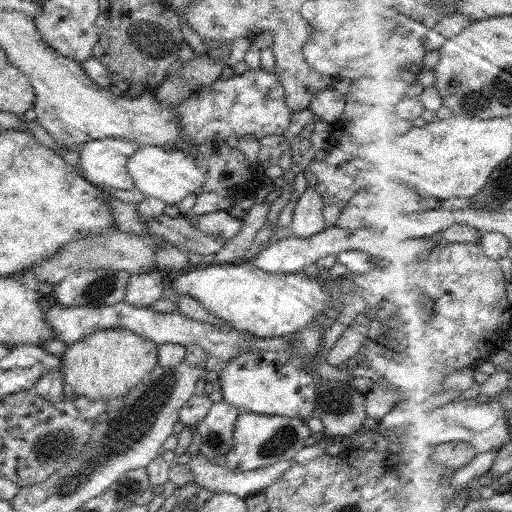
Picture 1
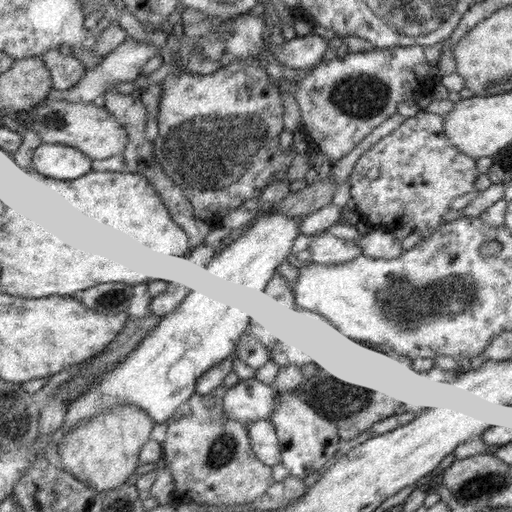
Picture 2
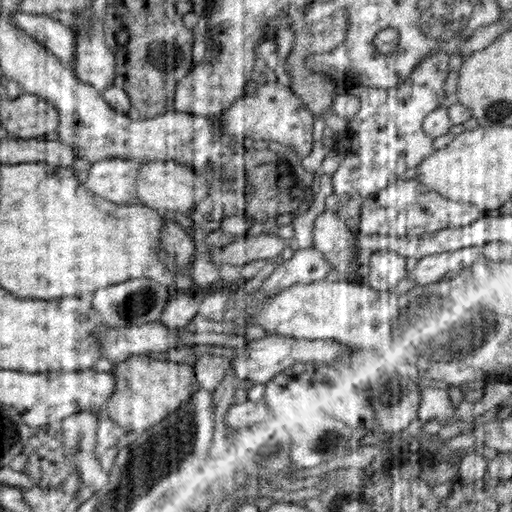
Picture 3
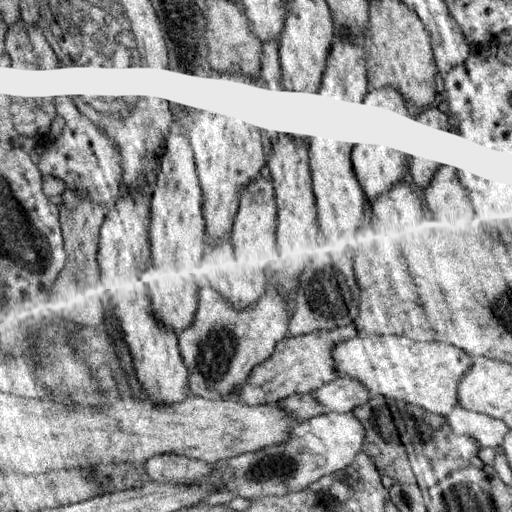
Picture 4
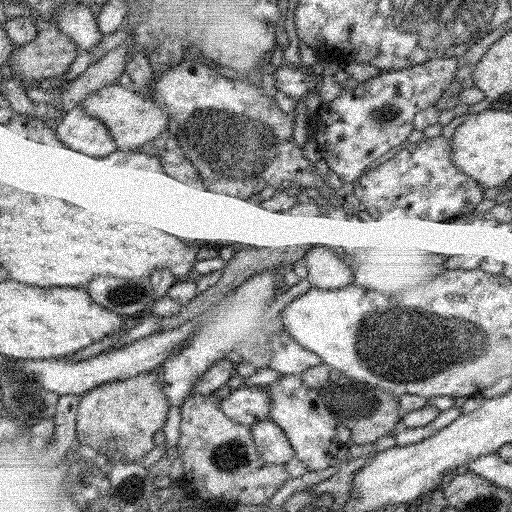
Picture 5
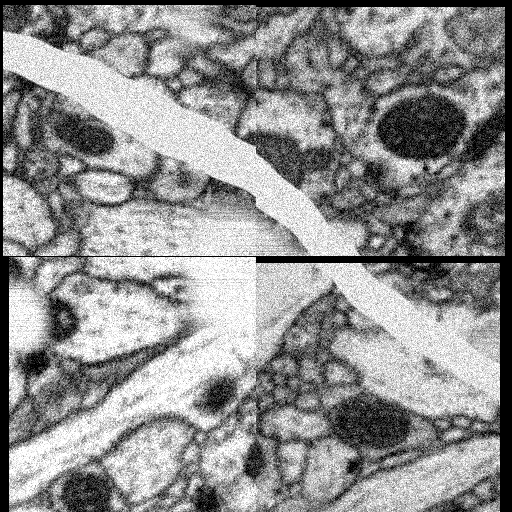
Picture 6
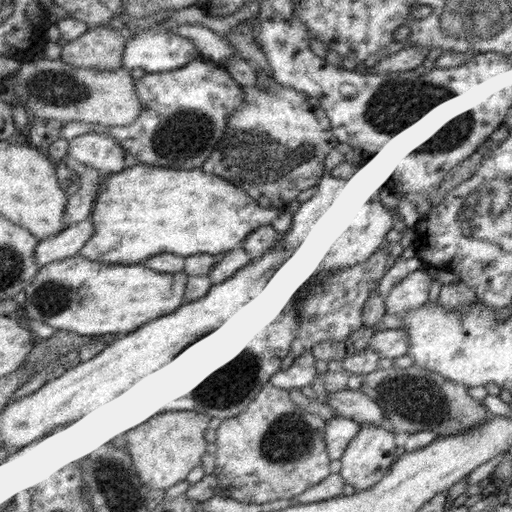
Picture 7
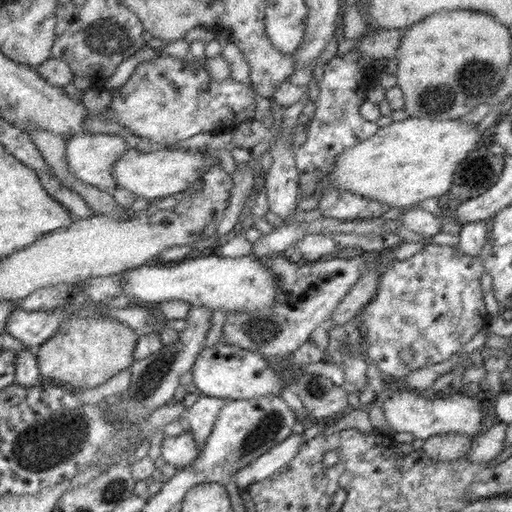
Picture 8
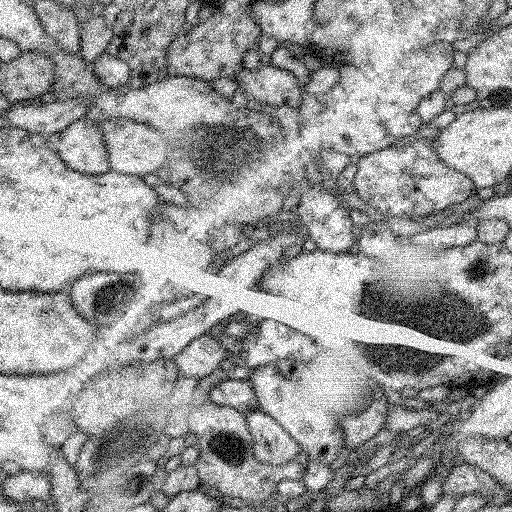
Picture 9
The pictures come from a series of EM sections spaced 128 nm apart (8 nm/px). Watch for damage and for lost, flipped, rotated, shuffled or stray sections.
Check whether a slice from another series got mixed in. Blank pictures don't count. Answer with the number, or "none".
4

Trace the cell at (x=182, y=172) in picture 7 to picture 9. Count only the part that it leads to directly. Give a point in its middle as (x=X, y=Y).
(x=32, y=208)

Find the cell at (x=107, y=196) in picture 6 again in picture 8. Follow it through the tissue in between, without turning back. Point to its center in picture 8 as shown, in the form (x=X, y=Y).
(x=90, y=157)

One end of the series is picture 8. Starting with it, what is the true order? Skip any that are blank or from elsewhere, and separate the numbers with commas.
8, 1, 3, 9, 5, 2, 6, 7

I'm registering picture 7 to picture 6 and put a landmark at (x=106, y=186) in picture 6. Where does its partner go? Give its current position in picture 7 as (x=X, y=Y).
(x=104, y=146)

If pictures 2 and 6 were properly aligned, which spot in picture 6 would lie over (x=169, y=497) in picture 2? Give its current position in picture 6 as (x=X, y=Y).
(x=200, y=503)

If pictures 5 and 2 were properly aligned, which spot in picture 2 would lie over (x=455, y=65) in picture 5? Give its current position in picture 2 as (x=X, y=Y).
(x=423, y=53)

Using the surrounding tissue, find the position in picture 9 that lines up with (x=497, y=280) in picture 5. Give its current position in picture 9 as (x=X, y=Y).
(x=507, y=254)

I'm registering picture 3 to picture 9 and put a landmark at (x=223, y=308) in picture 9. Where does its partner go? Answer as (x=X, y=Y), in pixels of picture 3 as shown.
(x=248, y=325)

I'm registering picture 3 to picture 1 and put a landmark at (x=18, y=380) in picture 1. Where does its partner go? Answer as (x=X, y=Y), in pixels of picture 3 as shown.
(x=50, y=404)

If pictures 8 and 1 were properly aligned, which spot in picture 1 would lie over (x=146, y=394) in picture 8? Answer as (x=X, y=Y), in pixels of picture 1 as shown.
(x=161, y=397)

